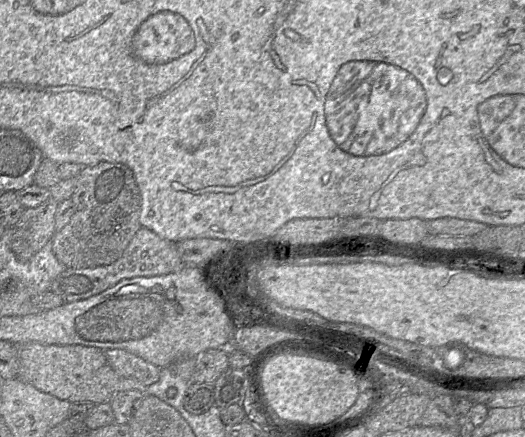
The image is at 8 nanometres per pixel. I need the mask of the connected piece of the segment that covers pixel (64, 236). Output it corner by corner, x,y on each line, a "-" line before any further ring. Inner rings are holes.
99,162
82,167
75,177
76,187
71,196
75,212
70,221
55,232
52,250
67,268
90,268
110,265
117,261
141,228
141,194
132,170
122,163

